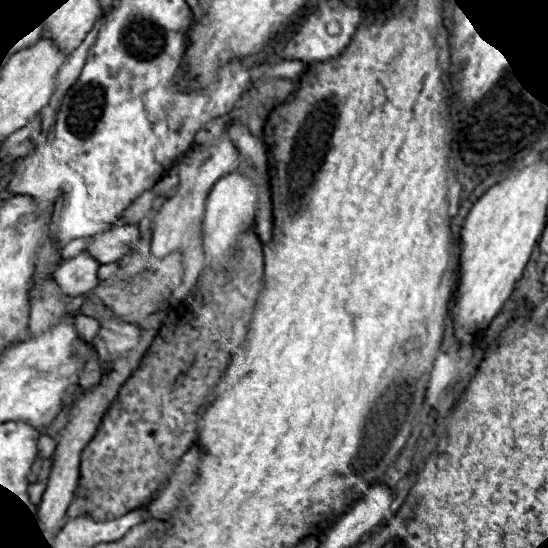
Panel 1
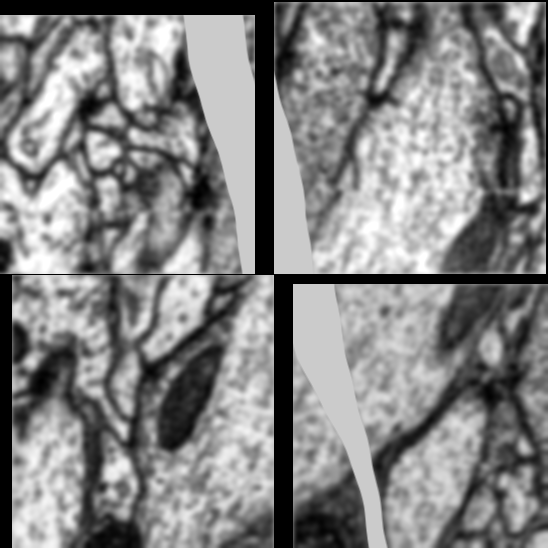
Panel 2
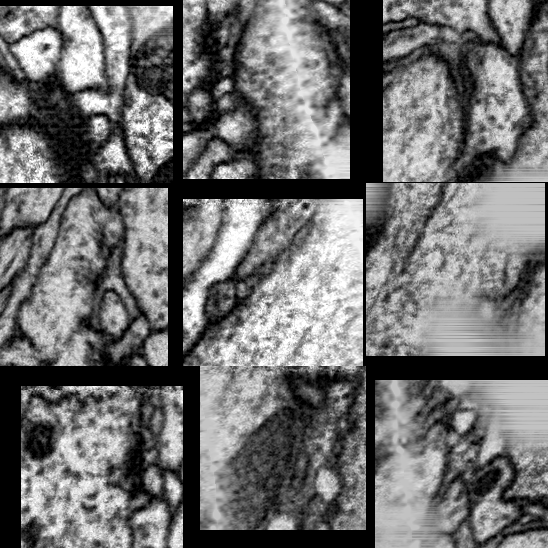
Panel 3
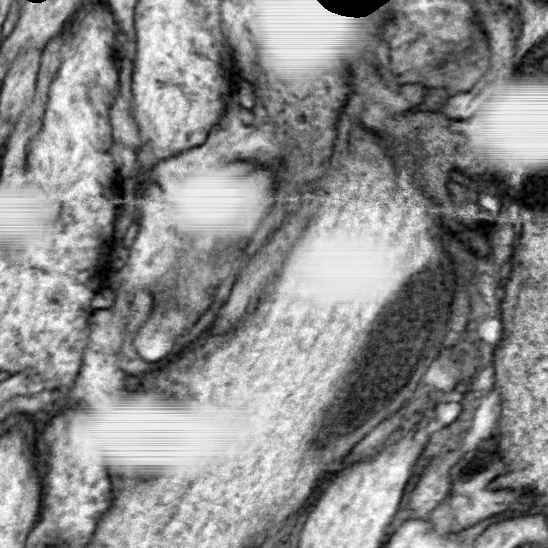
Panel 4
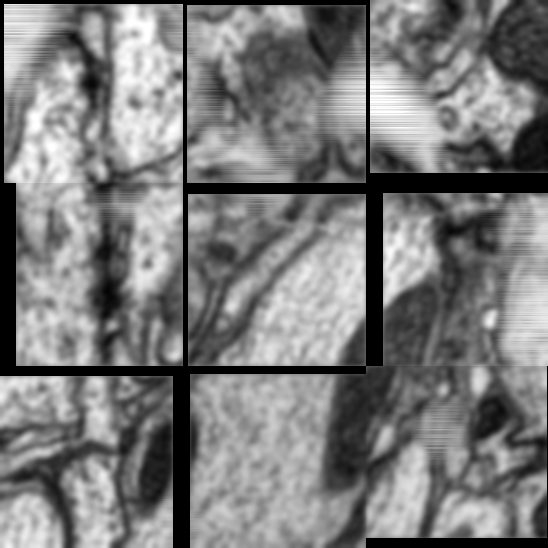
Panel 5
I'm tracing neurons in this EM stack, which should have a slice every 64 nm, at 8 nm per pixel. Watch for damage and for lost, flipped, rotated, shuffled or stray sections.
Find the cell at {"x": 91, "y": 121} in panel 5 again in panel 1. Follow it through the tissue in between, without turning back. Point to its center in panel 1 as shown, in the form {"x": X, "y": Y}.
{"x": 77, "y": 276}

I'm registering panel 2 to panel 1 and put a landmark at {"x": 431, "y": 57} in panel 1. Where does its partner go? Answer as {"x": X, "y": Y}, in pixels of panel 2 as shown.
{"x": 199, "y": 544}

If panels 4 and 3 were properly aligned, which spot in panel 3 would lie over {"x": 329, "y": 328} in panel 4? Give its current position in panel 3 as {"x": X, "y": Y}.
{"x": 333, "y": 320}

